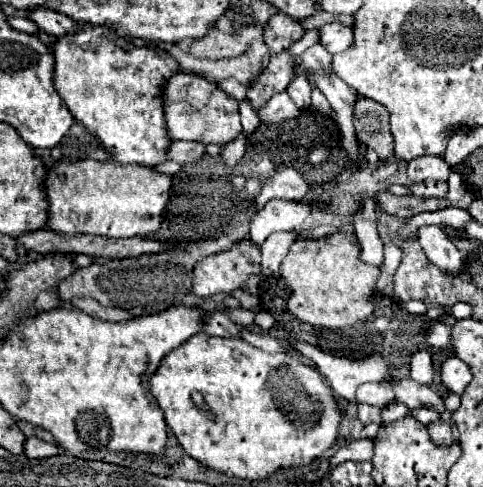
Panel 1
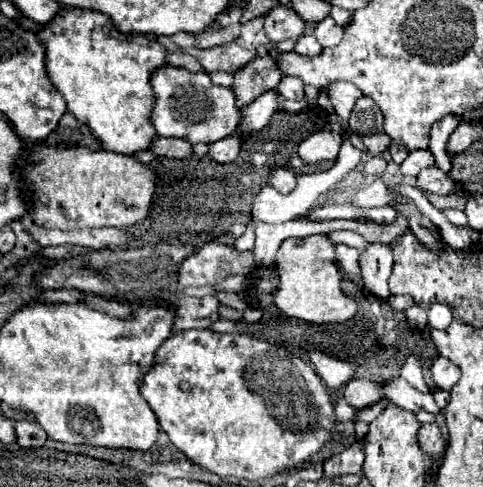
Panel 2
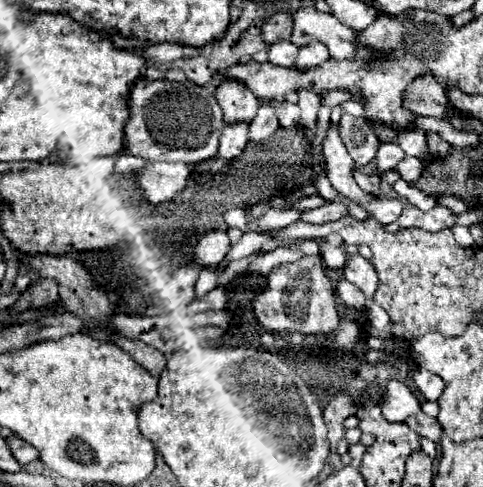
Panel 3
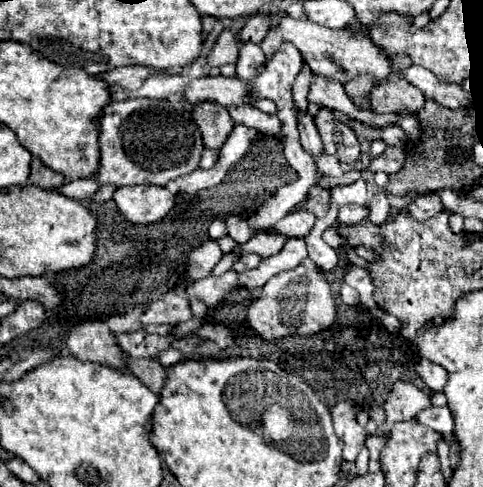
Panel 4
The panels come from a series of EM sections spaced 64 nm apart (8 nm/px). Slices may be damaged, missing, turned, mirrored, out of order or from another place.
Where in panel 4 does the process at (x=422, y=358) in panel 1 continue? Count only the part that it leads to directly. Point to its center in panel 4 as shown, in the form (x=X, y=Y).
(x=405, y=401)

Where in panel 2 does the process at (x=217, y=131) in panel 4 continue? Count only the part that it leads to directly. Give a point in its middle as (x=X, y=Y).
(x=260, y=76)

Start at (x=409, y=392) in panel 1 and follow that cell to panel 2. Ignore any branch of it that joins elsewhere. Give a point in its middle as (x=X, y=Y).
(x=406, y=397)

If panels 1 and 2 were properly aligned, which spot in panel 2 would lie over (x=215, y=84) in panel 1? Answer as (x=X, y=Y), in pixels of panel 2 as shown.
(x=211, y=77)

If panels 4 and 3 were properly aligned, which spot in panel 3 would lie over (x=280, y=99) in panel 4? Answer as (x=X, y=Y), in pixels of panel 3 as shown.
(x=304, y=92)

